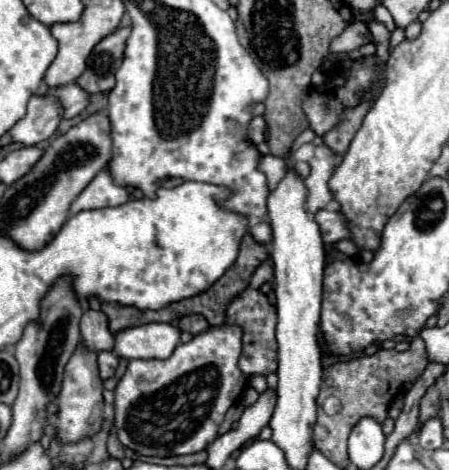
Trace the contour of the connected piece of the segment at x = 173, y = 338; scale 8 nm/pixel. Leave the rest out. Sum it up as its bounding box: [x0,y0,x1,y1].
[116,324,180,360]

